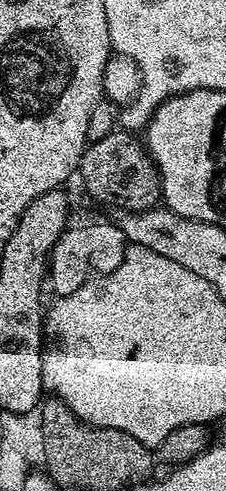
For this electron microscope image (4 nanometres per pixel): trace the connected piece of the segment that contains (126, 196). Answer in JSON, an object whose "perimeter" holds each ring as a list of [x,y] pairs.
{"perimeter":[[[115,129],[108,137],[90,143],[78,163],[77,178],[82,178],[82,187],[94,203],[102,207],[119,207],[119,212],[149,211],[160,199],[158,169],[150,158],[145,142],[133,139],[126,129]]]}

